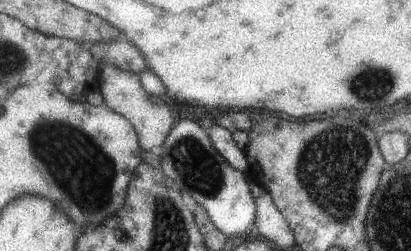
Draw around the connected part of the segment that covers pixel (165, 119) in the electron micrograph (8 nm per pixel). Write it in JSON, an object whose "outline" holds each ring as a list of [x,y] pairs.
{"outline":[[[111,62],[101,63],[102,86],[100,91],[103,94],[103,102],[106,107],[114,112],[127,117],[139,135],[139,143],[143,150],[156,151],[167,140],[167,136],[172,130],[174,116],[168,104],[164,102],[164,97],[157,97],[148,93],[143,87],[139,73],[133,73],[118,68]]]}

